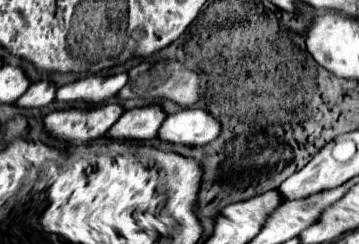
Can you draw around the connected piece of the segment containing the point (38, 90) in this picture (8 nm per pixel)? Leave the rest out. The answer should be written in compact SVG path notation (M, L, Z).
M49 79L31 83L31 87L23 93L23 97L19 97L17 105L21 105L21 107L45 107L55 99L55 91L57 91L57 85Z

